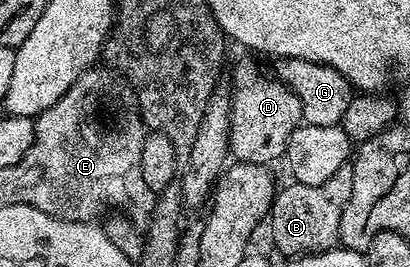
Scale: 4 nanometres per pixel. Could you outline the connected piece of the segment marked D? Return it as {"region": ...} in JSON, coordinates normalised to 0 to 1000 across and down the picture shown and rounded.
{"region":[[[600,285],[566,382],[556,554],[580,607],[654,622],[695,588],[712,498],[741,457],[737,390],[727,360],[678,288],[634,292],[622,307]]]}

